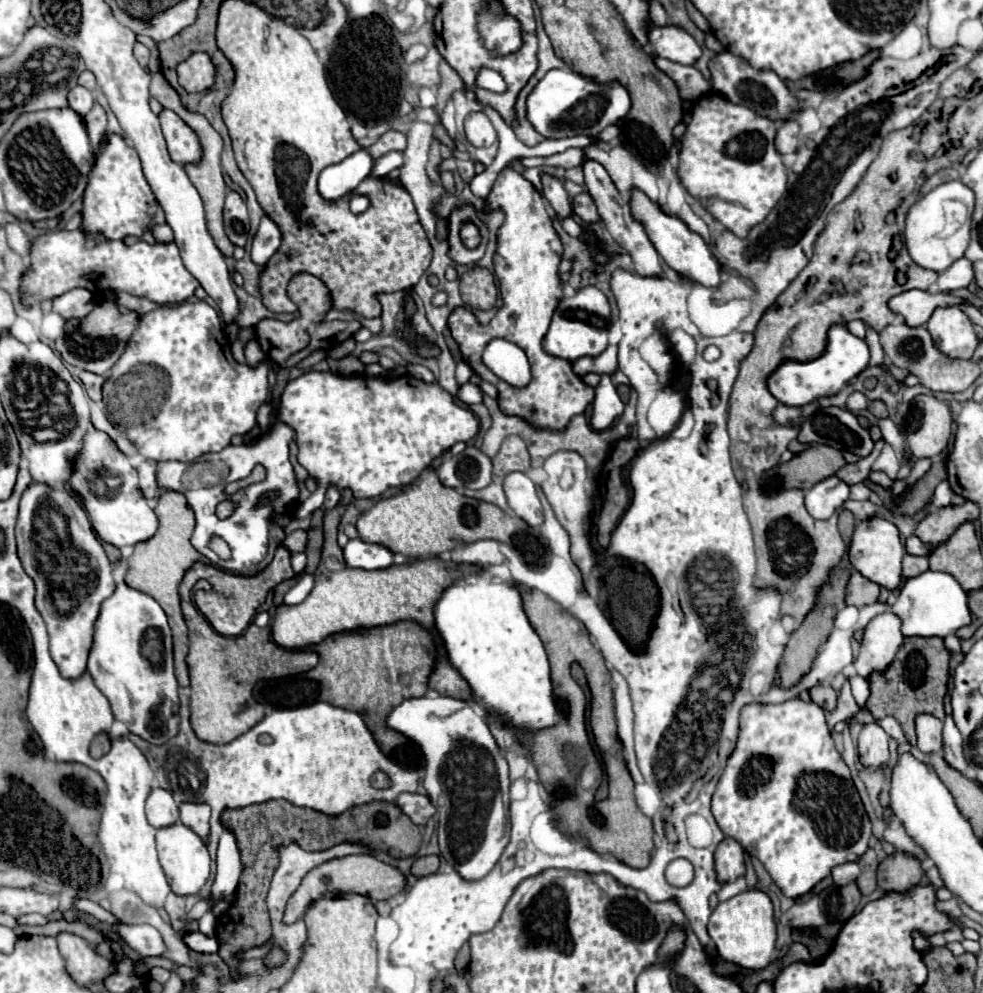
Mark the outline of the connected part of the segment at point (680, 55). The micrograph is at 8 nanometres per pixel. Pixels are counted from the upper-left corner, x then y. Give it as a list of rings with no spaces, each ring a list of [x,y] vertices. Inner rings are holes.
[[[665,26],[649,32],[649,42],[655,46],[655,54],[677,64],[695,64],[701,56],[699,44],[677,26]]]

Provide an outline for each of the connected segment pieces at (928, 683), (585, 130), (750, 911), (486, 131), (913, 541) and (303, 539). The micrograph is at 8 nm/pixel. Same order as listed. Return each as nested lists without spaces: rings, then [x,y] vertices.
[[[905,638],[893,664],[885,674],[869,676],[871,694],[865,700],[863,710],[871,712],[875,718],[893,716],[903,730],[915,730],[915,718],[919,714],[933,714],[945,718],[943,698],[947,694],[949,680],[949,658],[951,652],[945,648],[943,638]]]
[[[551,70],[527,98],[527,116],[545,138],[565,138],[577,134],[595,136],[609,124],[615,124],[631,110],[631,98],[619,82],[595,82],[573,70]]]
[[[745,890],[719,902],[709,918],[709,936],[715,942],[719,956],[727,962],[753,970],[765,968],[775,952],[775,916],[771,898],[761,890]]]
[[[471,112],[465,118],[465,136],[473,146],[491,146],[497,140],[497,132],[483,112]]]
[[[917,536],[907,538],[905,548],[907,548],[907,552],[909,552],[909,554],[913,554],[913,556],[927,556],[927,554],[929,554],[927,546],[925,546],[925,544],[923,544],[923,542],[921,542]]]
[[[295,530],[295,532],[291,532],[291,534],[285,538],[283,544],[285,544],[293,554],[295,554],[295,552],[303,552],[305,546],[307,546],[307,532],[305,532],[305,530]]]

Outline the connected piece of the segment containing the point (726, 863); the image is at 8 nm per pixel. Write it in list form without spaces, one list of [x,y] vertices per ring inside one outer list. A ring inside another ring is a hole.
[[[725,838],[715,848],[715,874],[717,882],[735,882],[745,874],[745,860],[743,860],[743,848],[737,840]]]

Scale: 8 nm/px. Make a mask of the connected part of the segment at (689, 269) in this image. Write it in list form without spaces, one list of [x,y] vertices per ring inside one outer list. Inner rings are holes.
[[[633,188],[631,190],[631,198],[629,198],[629,206],[631,206],[631,214],[633,218],[643,226],[647,238],[651,240],[651,244],[655,246],[655,250],[659,252],[659,256],[681,276],[697,282],[697,284],[703,284],[707,288],[715,288],[719,286],[721,282],[721,266],[719,262],[715,260],[715,256],[711,254],[709,246],[703,242],[703,238],[695,232],[691,232],[687,228],[687,224],[677,218],[677,216],[671,216],[667,212],[663,212],[663,208],[653,202],[645,192],[641,192],[639,188]]]

